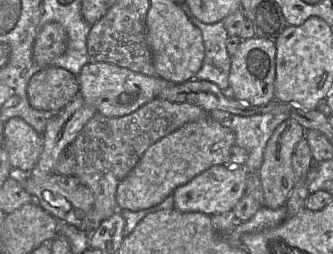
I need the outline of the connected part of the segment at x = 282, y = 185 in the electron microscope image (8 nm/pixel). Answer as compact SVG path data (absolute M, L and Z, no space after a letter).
M288 118L272 133L260 168L264 206L277 209L285 205L296 184L292 156L306 130L294 119Z

